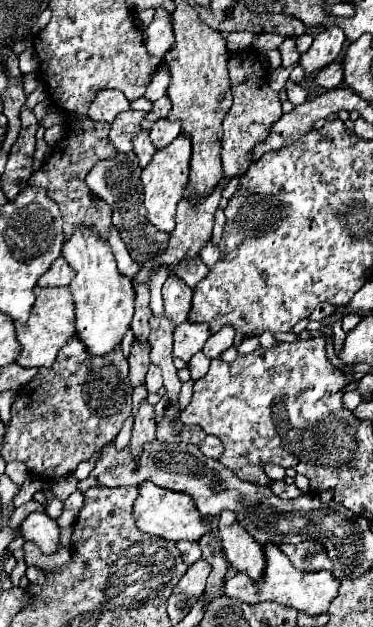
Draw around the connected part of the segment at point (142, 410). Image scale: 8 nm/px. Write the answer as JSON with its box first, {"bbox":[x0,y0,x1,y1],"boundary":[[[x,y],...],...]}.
{"bbox":[129,400,155,458],"boundary":[[[143,400],[135,414],[135,426],[133,426],[133,436],[129,444],[133,456],[137,458],[141,452],[141,446],[151,440],[155,440],[155,416],[153,416],[153,406],[147,404],[147,400]]]}

